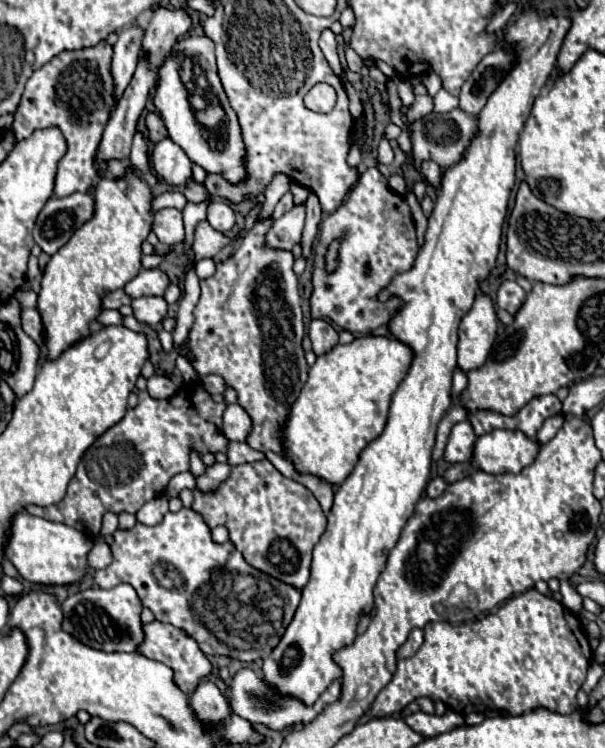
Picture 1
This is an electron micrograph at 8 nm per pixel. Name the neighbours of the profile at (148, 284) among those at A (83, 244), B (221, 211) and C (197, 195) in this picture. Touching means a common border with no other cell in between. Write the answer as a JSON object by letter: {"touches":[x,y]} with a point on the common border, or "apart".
{"A":{"touches":[131,279]},"B":"apart","C":"apart"}

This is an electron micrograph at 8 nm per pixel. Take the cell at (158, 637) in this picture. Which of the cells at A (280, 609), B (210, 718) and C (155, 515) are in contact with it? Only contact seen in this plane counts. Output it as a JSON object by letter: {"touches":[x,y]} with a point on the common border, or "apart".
{"A":{"touches":[186,635]},"B":{"touches":[197,685]},"C":"apart"}

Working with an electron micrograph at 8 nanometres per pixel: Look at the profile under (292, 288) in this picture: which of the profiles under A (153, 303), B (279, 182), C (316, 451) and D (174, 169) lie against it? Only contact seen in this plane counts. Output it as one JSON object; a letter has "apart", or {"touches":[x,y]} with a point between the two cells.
{"A":"apart","B":{"touches":[263,218]},"C":{"touches":[289,411]},"D":"apart"}

